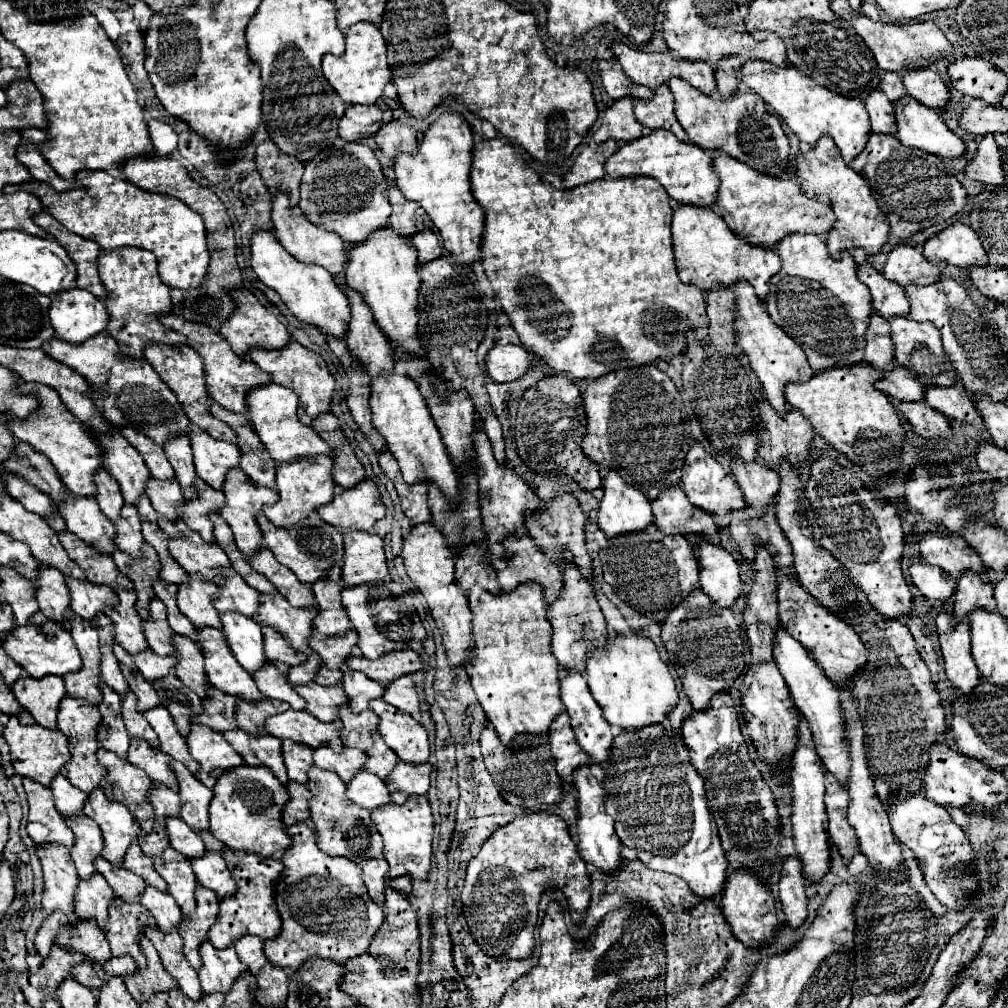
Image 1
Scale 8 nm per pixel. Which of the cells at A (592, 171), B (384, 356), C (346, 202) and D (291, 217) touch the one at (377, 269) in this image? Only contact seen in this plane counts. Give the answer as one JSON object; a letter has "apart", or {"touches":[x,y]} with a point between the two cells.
{"A":"apart","B":{"touches":[371,310]},"C":{"touches":[368,235]},"D":{"touches":[347,258]}}

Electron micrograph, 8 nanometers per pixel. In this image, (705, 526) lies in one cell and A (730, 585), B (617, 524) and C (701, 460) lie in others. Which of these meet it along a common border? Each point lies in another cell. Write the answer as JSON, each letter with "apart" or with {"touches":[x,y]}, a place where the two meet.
{"A":{"touches":[709,540]},"B":{"touches":[651,510]},"C":{"touches":[691,502]}}

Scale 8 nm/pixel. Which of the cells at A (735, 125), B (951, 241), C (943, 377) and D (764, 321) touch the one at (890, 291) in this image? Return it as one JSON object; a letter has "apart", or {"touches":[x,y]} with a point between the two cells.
{"A":"apart","B":"apart","C":{"touches":[896,315]},"D":"apart"}

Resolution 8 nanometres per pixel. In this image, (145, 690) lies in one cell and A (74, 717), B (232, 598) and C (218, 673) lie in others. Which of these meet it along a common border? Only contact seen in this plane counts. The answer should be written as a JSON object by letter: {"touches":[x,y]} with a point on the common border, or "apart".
{"A":"apart","B":"apart","C":"apart"}

